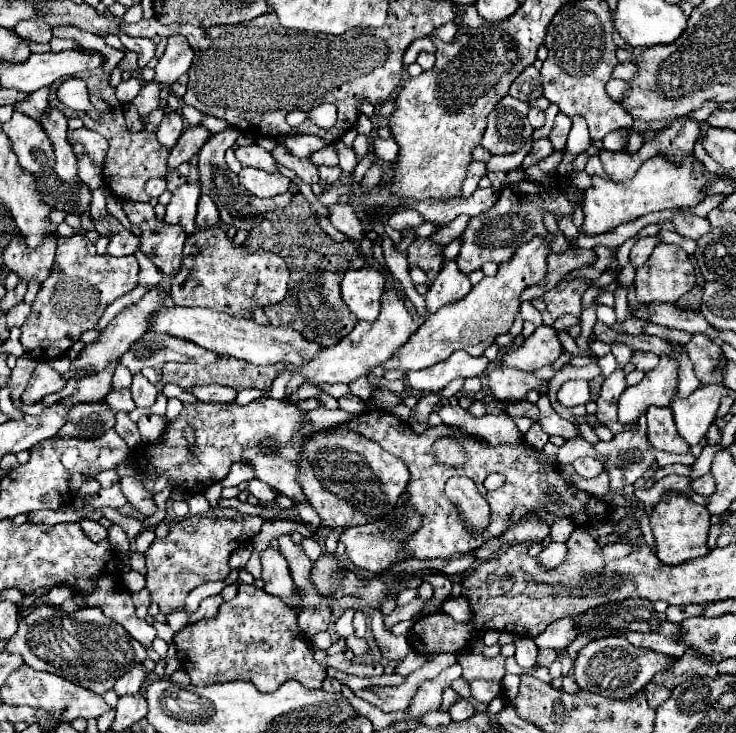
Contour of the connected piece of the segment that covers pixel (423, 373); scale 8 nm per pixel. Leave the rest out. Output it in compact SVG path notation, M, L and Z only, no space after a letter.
M453 352L447 360L443 360L439 364L433 364L423 370L407 372L405 382L419 394L441 392L455 378L479 376L487 364L489 364L489 360L485 356L473 358L465 352Z

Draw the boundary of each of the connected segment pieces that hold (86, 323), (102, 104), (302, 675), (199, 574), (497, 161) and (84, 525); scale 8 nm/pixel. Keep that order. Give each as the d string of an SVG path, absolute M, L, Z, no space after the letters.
M85 234L59 238L53 274L37 292L37 298L31 304L31 314L21 326L21 344L25 352L35 360L57 358L67 352L85 330L95 328L97 320L113 300L137 286L137 272L139 264L135 256L99 256L95 244Z
M85 72L81 74L83 80L87 82L87 88L89 88L89 98L91 102L95 104L95 108L101 112L103 116L103 126L99 122L93 122L85 116L83 122L85 122L85 128L91 128L91 130L97 130L99 134L103 134L109 142L109 150L107 150L107 156L105 156L105 162L103 162L103 178L105 178L105 186L121 200L133 200L133 202L149 202L149 196L145 194L145 182L151 180L151 178L165 178L167 174L167 156L169 156L169 150L161 148L161 144L157 142L155 134L153 132L147 132L147 130L139 130L139 132L131 132L125 124L125 114L123 114L123 104L115 98L115 88L109 86L109 72Z
M279 536L277 540L281 554L289 558L289 570L301 606L287 606L279 596L267 594L255 586L239 584L237 596L229 602L223 602L217 616L187 624L175 634L175 644L179 650L177 656L181 658L183 670L189 674L193 686L241 678L255 684L261 692L273 692L285 680L297 680L305 688L315 690L321 688L323 680L327 678L325 668L313 660L313 648L307 636L297 626L297 618L305 608L317 606L325 600L325 596L317 592L311 582L313 560L301 546L293 544L289 536Z
M189 516L177 522L165 538L155 538L145 552L147 574L145 582L151 592L153 602L161 608L163 614L171 614L183 610L187 594L209 582L209 580L225 580L231 572L229 556L240 543L250 541L261 530L263 518L259 516L239 516L235 520L225 518L203 518Z
M527 140L527 142L521 146L521 150L517 150L515 154L491 156L489 162L487 162L487 166L485 166L487 174L489 174L489 172L509 172L509 170L519 168L521 162L523 162L523 158L525 158L525 154L527 154L529 150L531 150L531 140Z
M83 518L83 520L79 520L79 524L81 524L81 530L85 532L85 536L91 538L93 542L99 542L101 538L107 538L107 530L99 522Z

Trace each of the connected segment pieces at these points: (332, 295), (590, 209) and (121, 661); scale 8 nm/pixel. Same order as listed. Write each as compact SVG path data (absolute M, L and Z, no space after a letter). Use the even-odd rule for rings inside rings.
M295 194L291 204L283 210L265 214L265 218L259 220L249 234L244 242L247 248L273 250L275 254L285 258L291 272L287 298L283 298L283 302L277 302L273 306L267 304L263 308L265 316L273 326L293 328L307 340L313 340L325 348L335 346L343 336L353 330L357 318L353 318L349 314L349 308L341 302L339 284L349 268L365 266L365 258L361 256L357 242L335 242L329 234L325 234L319 228L315 214L303 194Z
M651 158L637 170L637 174L629 182L611 182L601 176L591 176L593 184L583 192L583 202L581 202L585 214L581 226L583 232L587 236L595 236L613 230L619 224L647 216L649 212L657 212L665 208L689 208L699 204L703 200L701 188L707 186L717 174L705 170L701 176L695 178L691 174L691 162L693 158L689 158L689 162L683 162L681 166L669 166L665 158Z
M37 606L27 618L19 620L19 630L5 646L11 654L21 654L25 664L33 670L45 670L71 680L95 694L105 694L113 688L113 682L121 674L129 672L133 666L147 658L147 648L135 638L129 638L121 626L105 618L97 608L83 608L65 616L59 608Z

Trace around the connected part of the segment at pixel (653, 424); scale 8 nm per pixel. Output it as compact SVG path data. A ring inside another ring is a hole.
M649 408L647 410L647 426L649 426L649 442L655 450L673 452L673 454L689 454L689 446L685 446L683 438L677 434L673 414L669 408Z

